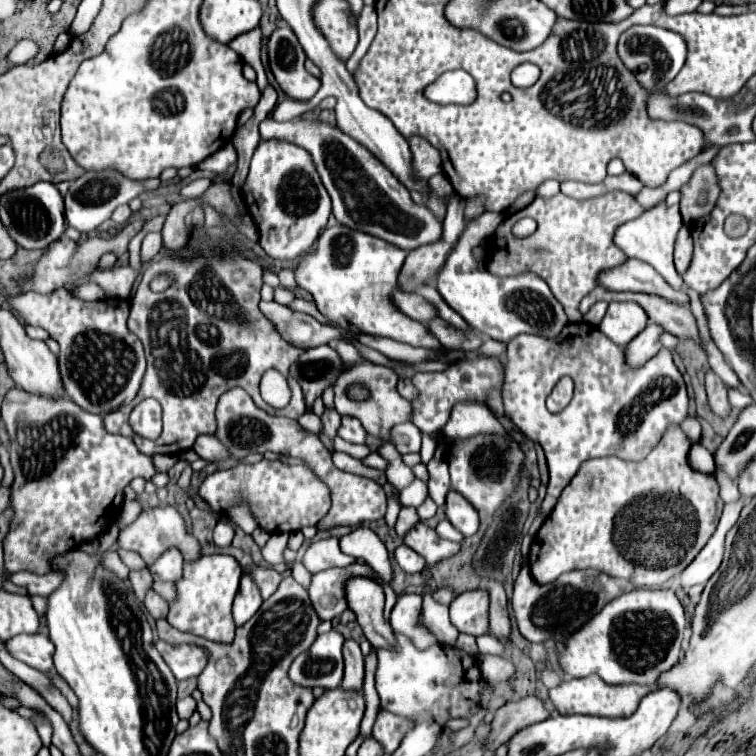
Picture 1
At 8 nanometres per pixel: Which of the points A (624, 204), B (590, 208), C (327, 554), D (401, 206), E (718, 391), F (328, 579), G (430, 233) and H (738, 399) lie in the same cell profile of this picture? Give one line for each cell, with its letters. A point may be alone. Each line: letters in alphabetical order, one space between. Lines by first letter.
A B
C
D G
E
F
H

